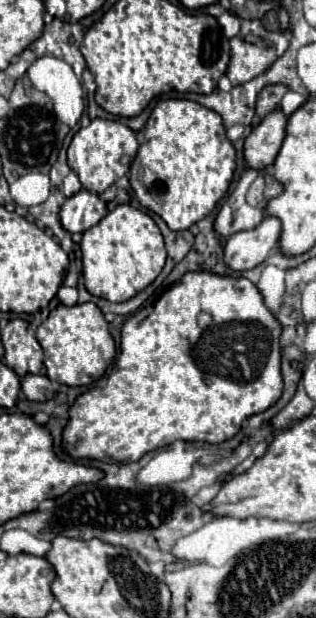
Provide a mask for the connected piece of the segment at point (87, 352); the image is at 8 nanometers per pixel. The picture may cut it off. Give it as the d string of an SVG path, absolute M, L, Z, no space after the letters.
M95 303L81 305L59 305L53 309L37 329L37 341L45 351L45 371L51 381L69 387L91 385L105 375L109 365L115 361L115 341L109 333L109 325Z

